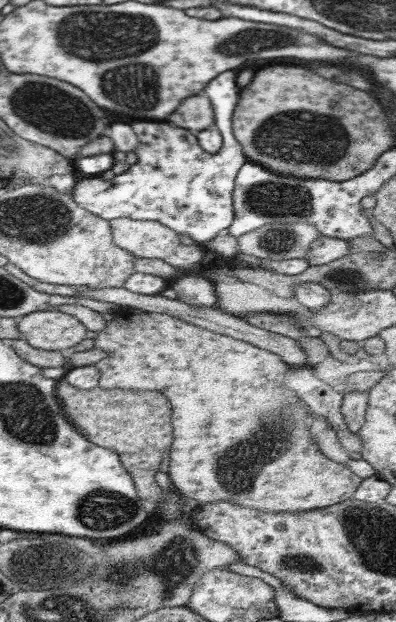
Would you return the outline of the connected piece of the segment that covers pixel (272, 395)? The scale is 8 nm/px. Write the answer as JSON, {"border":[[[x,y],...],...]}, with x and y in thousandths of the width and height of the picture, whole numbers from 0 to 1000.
{"border":[[[303,494],[285,506],[283,513],[268,516],[268,524],[253,529],[237,545],[237,558],[268,564],[270,574],[240,584],[253,596],[247,621],[260,625],[313,625],[311,629],[402,630],[429,646],[437,659],[429,667],[429,682],[437,690],[439,709],[432,722],[424,723],[427,743],[422,764],[429,770],[439,789],[447,789],[465,802],[490,802],[500,814],[518,810],[543,810],[543,805],[576,805],[591,810],[652,818],[662,823],[773,823],[795,817],[823,817],[851,810],[859,805],[889,802],[896,785],[914,772],[891,762],[881,752],[864,744],[823,736],[803,720],[803,715],[780,706],[780,658],[775,650],[735,624],[717,621],[717,600],[735,588],[702,572],[677,563],[634,558],[629,551],[503,529],[492,523],[462,519],[452,513],[427,510],[429,505],[404,505],[391,502],[364,502],[341,495]]]}

